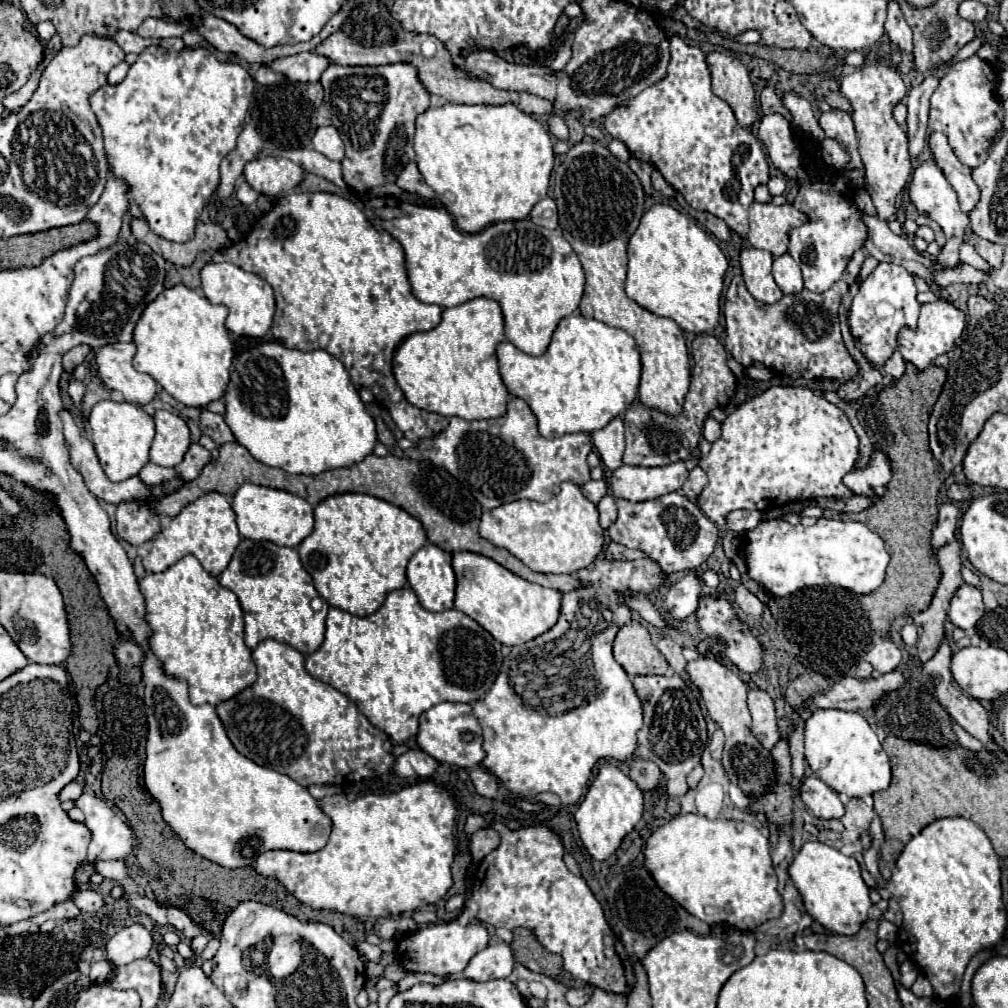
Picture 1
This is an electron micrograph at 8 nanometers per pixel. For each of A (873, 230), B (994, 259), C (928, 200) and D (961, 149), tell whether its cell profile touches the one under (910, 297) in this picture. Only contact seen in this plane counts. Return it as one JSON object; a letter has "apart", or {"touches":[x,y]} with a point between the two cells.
{"A":{"touches":[897,264]},"B":"apart","C":"apart","D":"apart"}

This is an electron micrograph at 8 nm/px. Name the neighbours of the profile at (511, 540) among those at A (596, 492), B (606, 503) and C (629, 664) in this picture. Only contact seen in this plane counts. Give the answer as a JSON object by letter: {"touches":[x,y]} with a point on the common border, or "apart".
{"A":{"touches":[586,496]},"B":{"touches":[599,517]},"C":"apart"}

